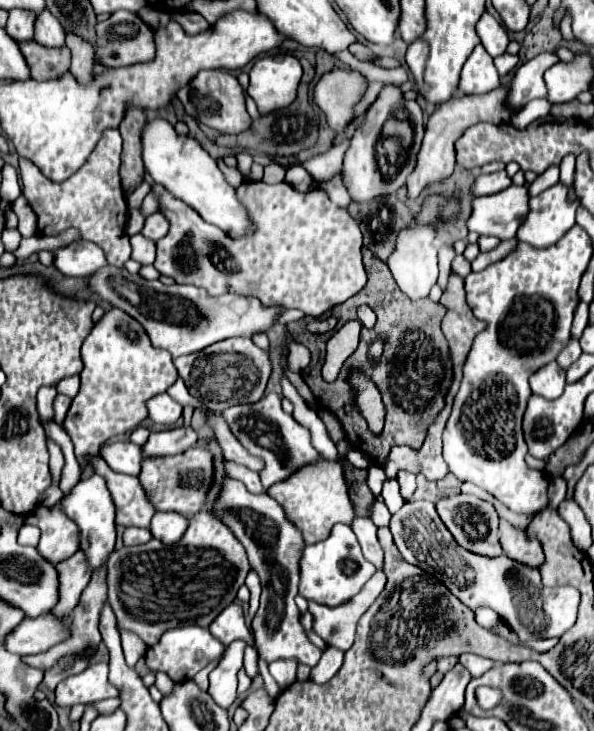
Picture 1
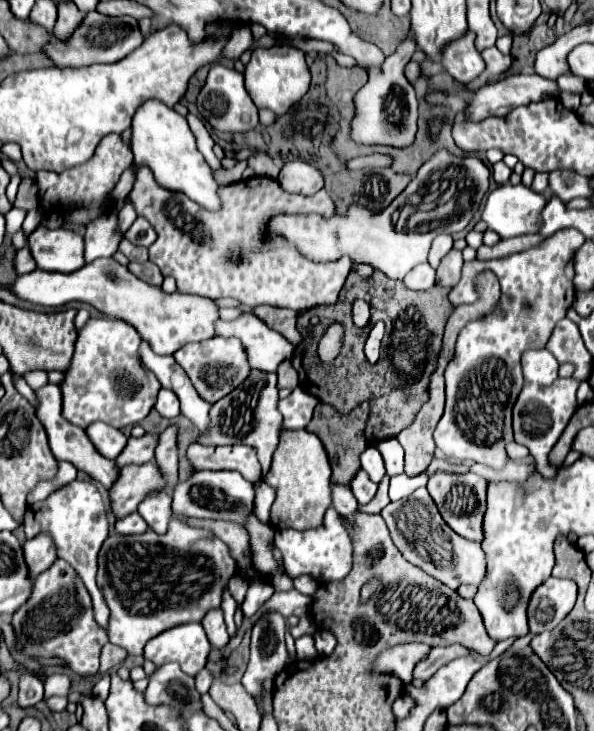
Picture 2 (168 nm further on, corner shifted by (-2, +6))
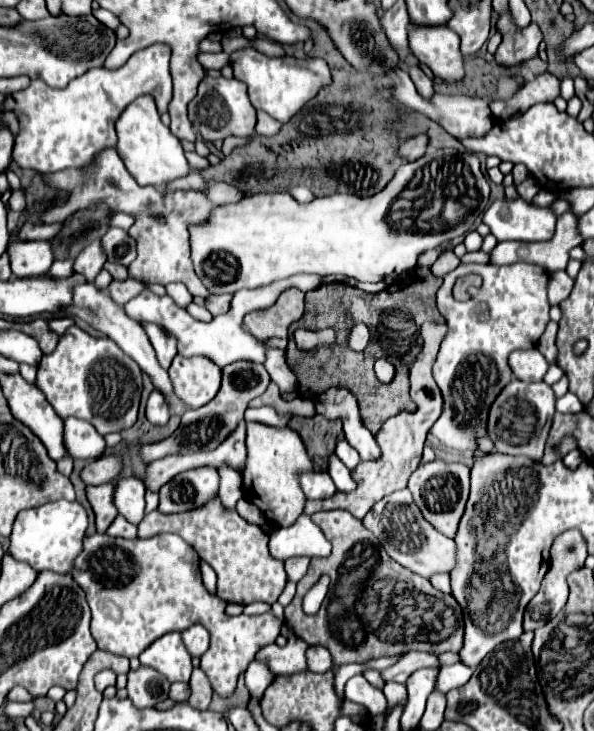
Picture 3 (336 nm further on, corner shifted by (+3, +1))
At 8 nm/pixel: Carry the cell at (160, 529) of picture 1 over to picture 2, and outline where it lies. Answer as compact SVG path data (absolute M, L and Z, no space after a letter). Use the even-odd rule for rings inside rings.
M160 492L160 496L152 496L152 500L144 500L144 504L140 504L138 514L146 520L146 524L154 532L158 532L158 534L168 532L168 522L174 516L172 496L166 494L166 492Z

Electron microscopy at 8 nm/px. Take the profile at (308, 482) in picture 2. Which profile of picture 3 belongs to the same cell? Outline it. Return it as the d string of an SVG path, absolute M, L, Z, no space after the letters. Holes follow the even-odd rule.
M247 423L247 459L243 467L243 493L253 501L269 521L289 527L303 513L305 497L297 473L311 471L311 459L303 449L303 441L289 427L271 427L263 423Z

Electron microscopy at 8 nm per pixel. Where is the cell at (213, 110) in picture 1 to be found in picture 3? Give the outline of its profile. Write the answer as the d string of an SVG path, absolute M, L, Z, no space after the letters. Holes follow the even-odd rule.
M205 77L199 83L197 97L189 103L189 119L195 131L205 141L219 141L229 135L235 137L249 137L255 131L255 107L249 101L247 85L237 79L223 79L223 77Z

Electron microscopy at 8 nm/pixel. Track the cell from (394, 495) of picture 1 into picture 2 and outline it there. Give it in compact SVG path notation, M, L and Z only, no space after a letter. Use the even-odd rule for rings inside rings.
M368 446L368 448L362 452L360 462L362 462L362 470L370 476L370 480L376 482L376 484L380 484L382 478L386 476L386 466L384 466L382 454L380 454L374 446Z

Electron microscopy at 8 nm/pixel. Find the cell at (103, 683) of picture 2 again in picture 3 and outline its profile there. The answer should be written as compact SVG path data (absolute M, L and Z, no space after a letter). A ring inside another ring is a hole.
M103 669L95 675L95 689L97 691L105 691L109 685L115 685L115 673L111 669Z

